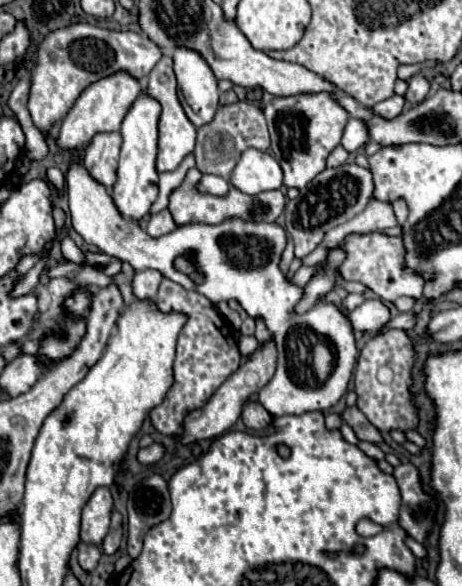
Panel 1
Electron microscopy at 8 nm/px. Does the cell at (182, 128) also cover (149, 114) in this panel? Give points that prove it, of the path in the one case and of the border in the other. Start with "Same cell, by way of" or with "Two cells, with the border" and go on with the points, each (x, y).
Two cells, with the border (146, 88), (149, 89), (150, 96), (157, 99), (162, 107), (158, 124), (158, 155), (156, 158), (158, 174)

